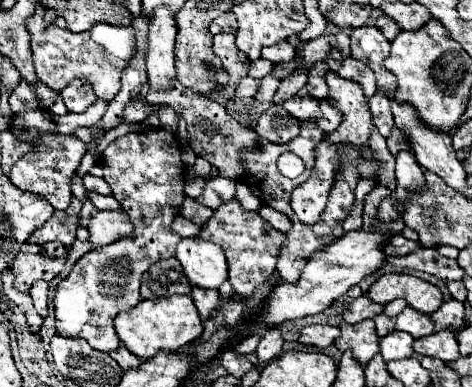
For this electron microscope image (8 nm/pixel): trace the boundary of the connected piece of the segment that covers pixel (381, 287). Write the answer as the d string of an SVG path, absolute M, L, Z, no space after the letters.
M398 273L382 275L378 281L372 283L366 297L380 305L386 305L394 299L406 299L406 303L412 309L426 313L426 315L434 313L444 301L438 287L434 287L418 277L398 275Z

